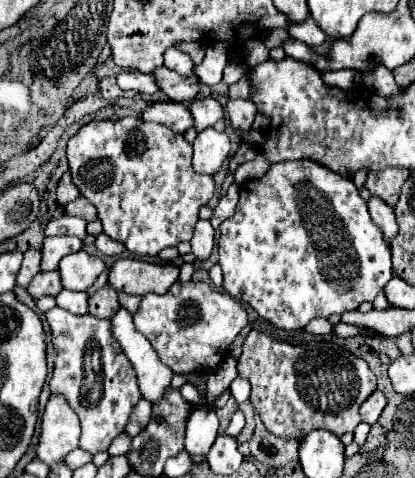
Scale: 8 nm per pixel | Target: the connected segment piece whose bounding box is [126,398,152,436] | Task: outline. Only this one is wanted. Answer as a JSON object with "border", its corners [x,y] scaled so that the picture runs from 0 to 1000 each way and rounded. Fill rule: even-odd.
{"border":[[[342,833],[342,837],[333,841],[333,849],[328,849],[323,866],[318,866],[318,883],[308,887],[304,908],[313,908],[313,912],[337,908],[337,904],[357,891],[361,874],[366,874],[366,845],[361,845],[357,837],[347,837],[347,833]]]}

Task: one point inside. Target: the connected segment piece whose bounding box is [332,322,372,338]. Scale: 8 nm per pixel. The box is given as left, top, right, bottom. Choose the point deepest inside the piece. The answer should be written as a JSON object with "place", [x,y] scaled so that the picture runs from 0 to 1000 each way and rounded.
{"place":[824,690]}

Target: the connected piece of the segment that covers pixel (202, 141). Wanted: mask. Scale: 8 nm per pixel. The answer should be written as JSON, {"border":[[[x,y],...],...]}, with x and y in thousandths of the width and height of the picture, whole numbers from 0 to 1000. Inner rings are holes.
{"border":[[[516,268],[487,272],[467,293],[463,351],[482,364],[516,364],[554,322],[554,289]]]}

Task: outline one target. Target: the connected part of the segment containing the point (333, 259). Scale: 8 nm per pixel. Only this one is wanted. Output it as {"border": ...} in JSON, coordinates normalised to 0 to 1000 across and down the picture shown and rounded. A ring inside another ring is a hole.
{"border":[[[670,339],[636,372],[578,389],[573,439],[530,469],[530,485],[540,607],[675,690],[733,686],[757,665],[858,649],[872,632],[896,632],[945,582],[940,519],[925,515],[853,381],[790,364],[761,339]]]}

